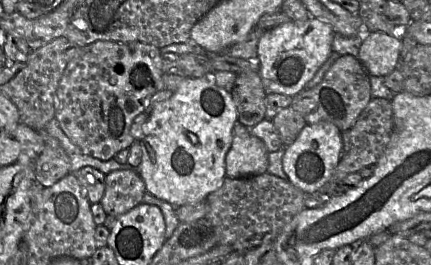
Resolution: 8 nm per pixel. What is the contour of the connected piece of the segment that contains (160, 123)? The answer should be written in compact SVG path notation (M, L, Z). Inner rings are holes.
M213 74L183 79L169 99L154 106L144 125L142 160L136 169L147 192L175 207L206 201L227 177L225 159L238 112L232 93L217 85Z

